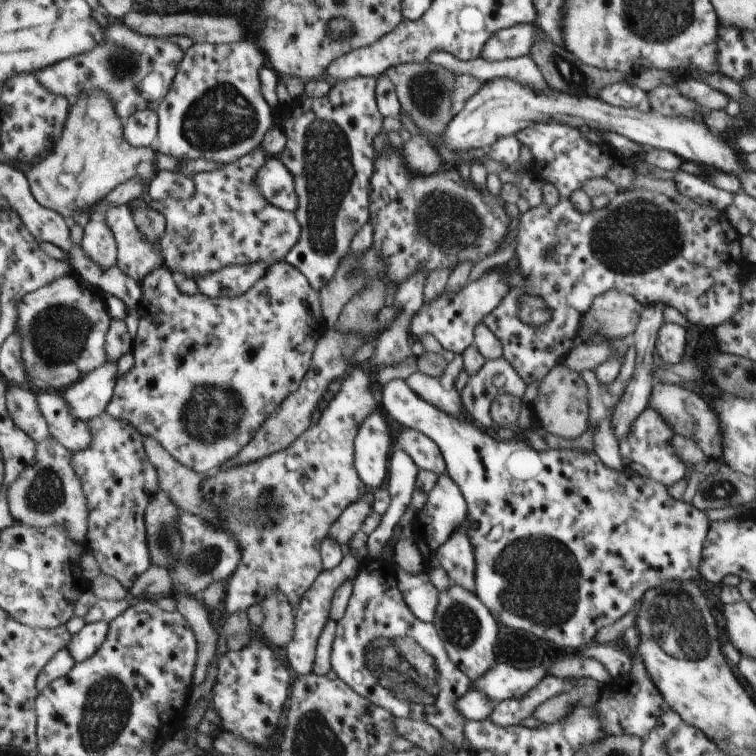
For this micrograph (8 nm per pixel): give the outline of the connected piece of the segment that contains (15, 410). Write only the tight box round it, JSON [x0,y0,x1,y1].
[7,384,51,444]

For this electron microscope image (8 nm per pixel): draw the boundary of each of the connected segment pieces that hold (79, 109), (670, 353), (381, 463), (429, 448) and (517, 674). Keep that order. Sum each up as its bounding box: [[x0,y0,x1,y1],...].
[[21,91,159,223],[655,322,690,364],[354,410,390,490],[394,427,446,475],[471,663,549,703]]

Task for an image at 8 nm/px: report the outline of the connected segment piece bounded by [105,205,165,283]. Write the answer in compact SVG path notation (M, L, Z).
M129 205L109 208L105 222L115 236L118 266L123 274L142 283L153 270L165 265L161 242L147 240L147 236L139 230Z

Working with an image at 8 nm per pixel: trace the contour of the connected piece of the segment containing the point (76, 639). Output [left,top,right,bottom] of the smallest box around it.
[68,623,110,662]

